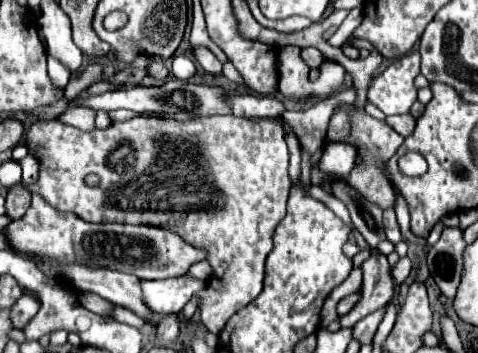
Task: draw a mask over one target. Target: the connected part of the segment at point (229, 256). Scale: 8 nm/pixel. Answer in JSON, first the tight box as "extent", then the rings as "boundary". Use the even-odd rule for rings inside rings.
{"extent":[26,115,290,335],"boundary":[[[234,115],[232,117],[210,117],[210,119],[204,119],[204,123],[200,119],[194,119],[194,125],[190,129],[186,125],[182,127],[176,121],[164,121],[164,119],[156,119],[156,117],[134,117],[134,119],[124,121],[124,123],[112,123],[104,131],[94,129],[92,133],[84,133],[84,131],[70,127],[70,125],[64,125],[60,121],[38,121],[26,135],[28,135],[26,145],[28,145],[30,153],[36,155],[38,161],[40,161],[40,179],[34,185],[30,185],[28,191],[40,193],[54,209],[76,213],[78,217],[82,217],[84,221],[90,221],[90,223],[120,221],[120,223],[132,223],[132,225],[162,227],[162,229],[168,229],[168,231],[180,235],[186,243],[190,243],[194,247],[206,247],[208,249],[206,259],[214,269],[212,279],[218,281],[218,283],[224,281],[224,289],[214,289],[214,299],[202,299],[202,303],[200,303],[200,317],[202,317],[202,323],[208,327],[210,333],[218,335],[220,329],[224,329],[226,321],[236,311],[240,311],[242,307],[246,307],[250,301],[254,301],[260,295],[262,281],[264,281],[264,261],[266,261],[266,255],[274,247],[272,235],[274,235],[274,229],[278,227],[278,223],[284,219],[286,201],[288,201],[288,193],[290,193],[290,177],[288,177],[288,157],[290,157],[290,153],[288,153],[288,145],[286,145],[286,139],[284,139],[284,129],[274,119],[266,117],[266,119],[260,119],[260,121],[246,121],[246,119],[238,119]],[[88,173],[100,175],[102,183],[98,187],[86,187],[84,177]]]}

